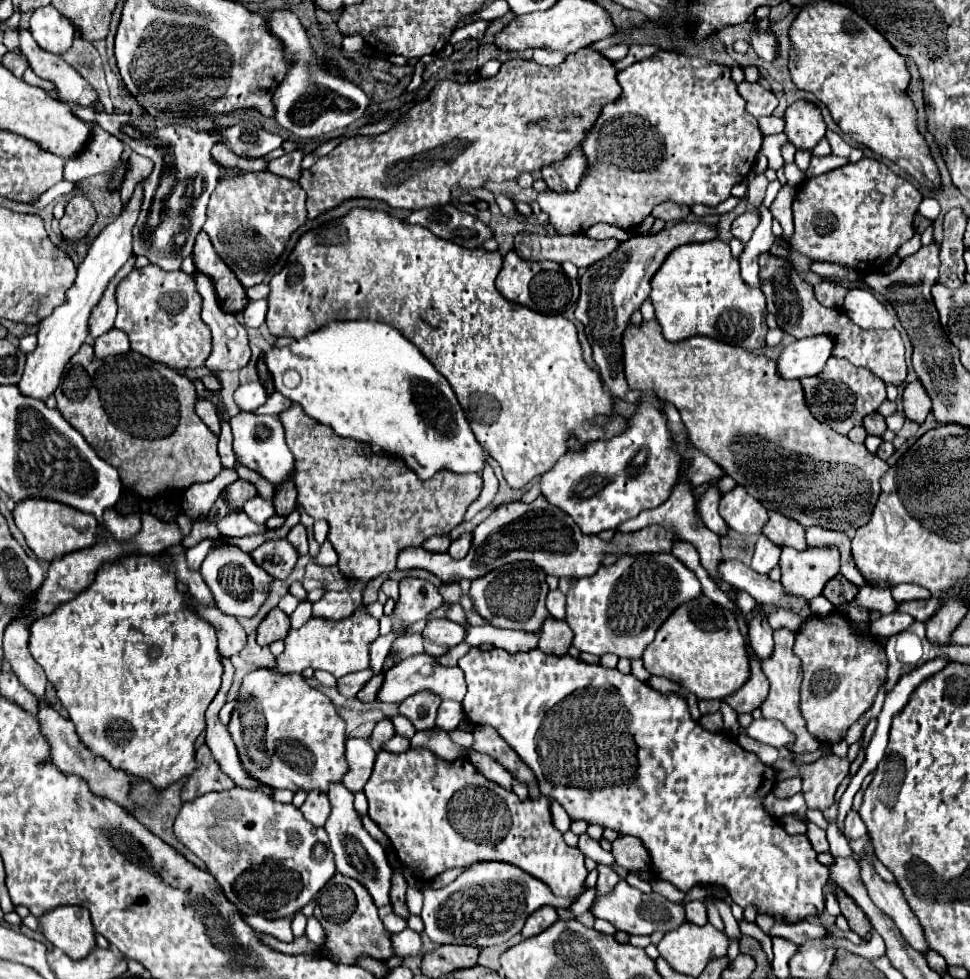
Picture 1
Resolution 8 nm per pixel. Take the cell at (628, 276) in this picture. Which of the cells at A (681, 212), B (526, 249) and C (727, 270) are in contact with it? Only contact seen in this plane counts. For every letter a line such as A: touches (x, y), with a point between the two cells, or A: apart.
A: touches (676, 222)
B: touches (603, 257)
C: touches (667, 256)

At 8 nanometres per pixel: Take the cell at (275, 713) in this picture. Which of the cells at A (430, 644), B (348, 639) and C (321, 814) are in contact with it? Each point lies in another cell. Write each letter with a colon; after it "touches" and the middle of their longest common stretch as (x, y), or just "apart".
A: apart
B: touches (285, 674)
C: touches (318, 790)

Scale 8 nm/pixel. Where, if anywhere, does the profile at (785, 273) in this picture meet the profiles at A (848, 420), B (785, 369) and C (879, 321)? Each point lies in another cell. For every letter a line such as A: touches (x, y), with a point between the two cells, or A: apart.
A: touches (860, 367)
B: touches (820, 334)
C: touches (860, 326)

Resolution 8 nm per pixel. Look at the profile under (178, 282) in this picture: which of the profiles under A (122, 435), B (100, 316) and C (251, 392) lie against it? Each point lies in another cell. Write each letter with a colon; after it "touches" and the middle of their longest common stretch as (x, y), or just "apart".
A: touches (153, 360)
B: touches (116, 298)
C: apart

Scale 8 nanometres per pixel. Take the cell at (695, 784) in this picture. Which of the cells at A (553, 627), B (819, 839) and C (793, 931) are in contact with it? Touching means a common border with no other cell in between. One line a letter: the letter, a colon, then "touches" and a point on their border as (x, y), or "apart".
A: touches (551, 653)
B: touches (810, 844)
C: touches (797, 921)

